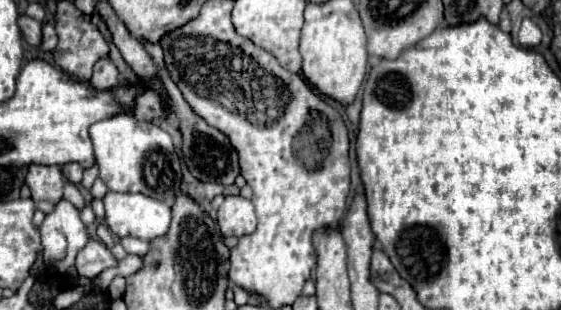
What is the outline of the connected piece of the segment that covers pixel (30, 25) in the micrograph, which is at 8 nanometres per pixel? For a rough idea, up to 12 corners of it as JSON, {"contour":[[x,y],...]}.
{"contour":[[19,16],[23,38],[31,46],[41,44],[41,24]]}

